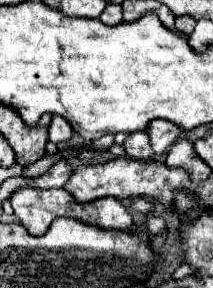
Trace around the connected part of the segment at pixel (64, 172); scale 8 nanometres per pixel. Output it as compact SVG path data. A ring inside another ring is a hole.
M66 160L56 162L46 174L38 178L30 178L28 186L30 188L62 188L72 174L72 168L66 164Z

